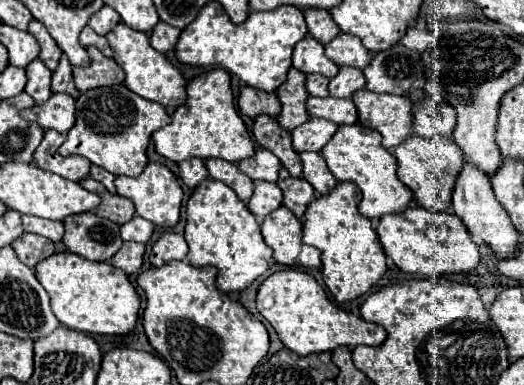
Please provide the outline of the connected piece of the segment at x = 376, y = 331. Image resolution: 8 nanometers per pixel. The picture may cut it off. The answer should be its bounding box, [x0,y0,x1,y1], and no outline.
[257,268,387,356]

